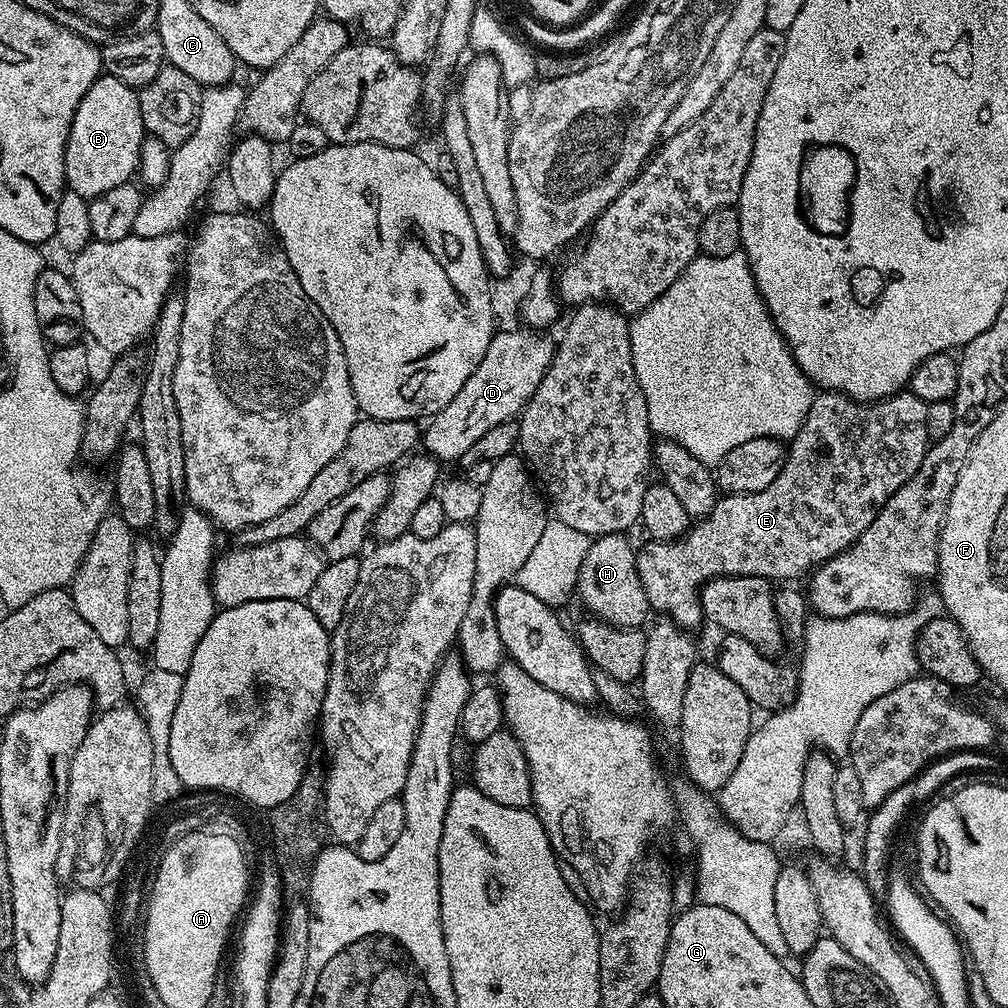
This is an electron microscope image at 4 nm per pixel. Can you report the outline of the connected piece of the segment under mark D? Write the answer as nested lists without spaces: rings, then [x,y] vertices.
[[[527,326],[519,327],[512,328],[509,332],[497,331],[493,335],[490,346],[486,346],[486,354],[482,354],[482,362],[478,362],[474,374],[466,378],[466,386],[462,386],[462,390],[458,390],[458,394],[450,398],[448,405],[427,421],[428,428],[426,424],[422,432],[422,448],[427,455],[434,456],[441,462],[459,462],[462,454],[466,454],[466,450],[470,450],[470,446],[474,446],[474,442],[478,442],[478,438],[486,434],[486,430],[507,420],[516,420],[523,412],[534,390],[538,390],[538,382],[542,382],[546,370],[552,365],[554,344],[544,337],[543,331]]]

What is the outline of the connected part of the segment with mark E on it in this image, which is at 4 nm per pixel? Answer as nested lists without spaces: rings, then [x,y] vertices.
[[[910,390],[898,392],[894,396],[889,396],[887,400],[875,402],[852,400],[843,392],[817,391],[812,397],[810,414],[806,414],[806,422],[802,422],[802,430],[798,430],[798,434],[793,436],[787,445],[784,468],[778,474],[778,478],[774,478],[774,482],[770,482],[770,486],[766,486],[766,490],[721,495],[717,499],[714,510],[710,510],[708,516],[699,517],[680,539],[667,542],[648,542],[644,549],[641,547],[637,551],[636,569],[638,578],[642,582],[642,590],[646,590],[649,609],[653,613],[660,612],[656,614],[663,614],[679,628],[693,630],[692,628],[698,627],[704,620],[704,611],[700,608],[700,590],[716,576],[764,576],[769,582],[792,582],[795,581],[792,580],[795,576],[805,575],[804,577],[807,577],[821,564],[833,560],[838,553],[845,552],[868,529],[870,522],[874,522],[874,518],[882,510],[882,506],[886,506],[888,499],[898,490],[902,490],[902,486],[906,486],[906,482],[910,482],[910,478],[914,478],[918,466],[922,466],[922,458],[928,453],[930,447],[928,412],[930,412],[930,405],[922,398],[915,396]]]

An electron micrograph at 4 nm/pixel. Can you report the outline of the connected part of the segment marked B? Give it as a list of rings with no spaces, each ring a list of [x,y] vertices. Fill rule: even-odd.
[[[101,74],[92,83],[90,90],[86,90],[82,102],[78,102],[78,110],[72,119],[64,151],[65,185],[89,201],[96,196],[106,194],[106,190],[114,190],[114,186],[129,183],[137,175],[140,166],[140,151],[145,138],[146,133],[137,89],[126,86],[126,82],[118,82],[118,78]]]

